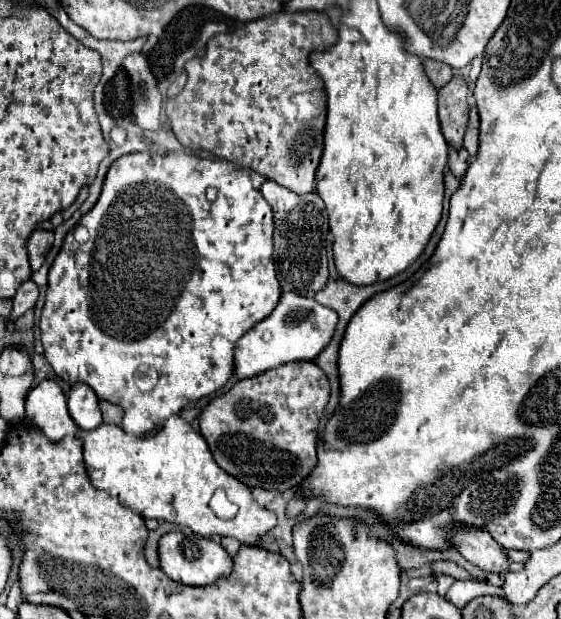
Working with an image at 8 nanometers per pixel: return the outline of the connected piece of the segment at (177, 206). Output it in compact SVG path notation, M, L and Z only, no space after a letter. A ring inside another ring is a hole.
M129 153L123 155L119 161L115 161L105 177L103 191L95 207L83 215L81 225L89 229L89 241L77 243L73 239L73 233L67 233L67 239L63 241L63 247L59 255L55 257L51 269L49 269L49 289L47 289L47 301L41 313L41 341L45 349L45 357L55 369L55 373L67 381L73 383L87 383L99 399L111 401L119 405L125 413L123 417L123 429L133 435L145 435L157 429L167 417L181 413L181 409L191 403L199 401L205 395L215 393L221 389L229 377L233 375L233 345L241 335L245 335L255 323L265 319L277 305L281 297L279 281L275 277L275 265L273 265L273 211L265 203L261 191L257 191L251 185L251 179L241 169L237 169L229 161L221 159L199 159L189 153ZM207 187L217 189L217 199L207 201L205 191ZM177 259L193 259L191 265L177 269Z

